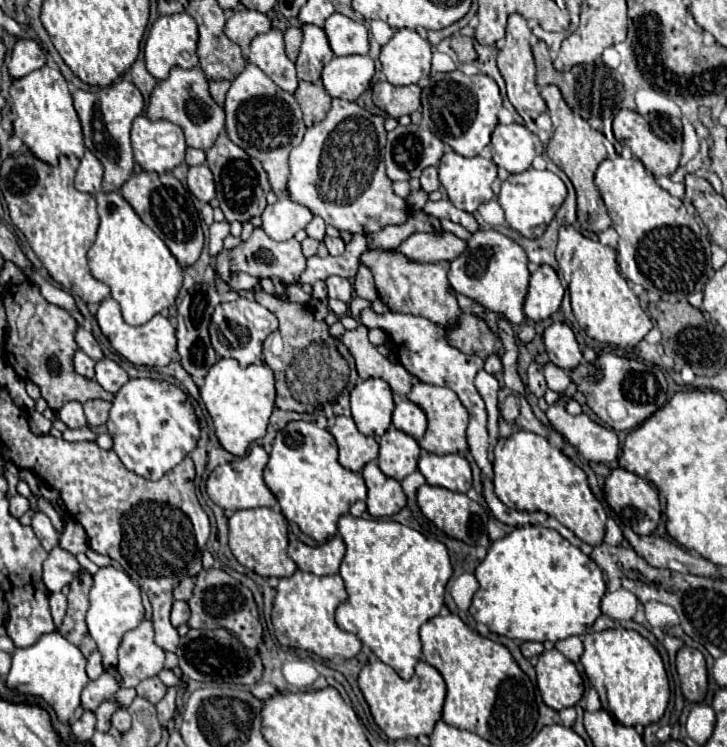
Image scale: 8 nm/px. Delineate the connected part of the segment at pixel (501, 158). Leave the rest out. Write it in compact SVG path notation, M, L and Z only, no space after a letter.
M497 124L491 134L493 162L511 174L525 172L543 148L541 140L521 124Z

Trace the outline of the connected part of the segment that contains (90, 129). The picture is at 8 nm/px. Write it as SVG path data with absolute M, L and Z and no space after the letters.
M119 80L111 84L109 88L103 88L99 92L83 92L77 90L73 94L75 110L79 114L83 134L85 134L85 146L95 154L95 158L103 164L103 192L115 192L119 190L135 172L135 160L133 160L133 148L131 148L131 124L133 120L143 114L143 96L137 90L135 84L127 80Z

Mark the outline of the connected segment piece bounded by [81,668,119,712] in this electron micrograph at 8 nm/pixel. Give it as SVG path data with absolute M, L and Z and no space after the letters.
M105 668L103 674L101 674L97 680L89 682L89 684L83 688L83 692L81 692L81 706L83 706L85 710L95 712L95 710L99 708L99 704L101 704L103 700L111 698L113 694L117 694L117 690L119 690L119 684L117 684L115 676L109 672L109 668Z

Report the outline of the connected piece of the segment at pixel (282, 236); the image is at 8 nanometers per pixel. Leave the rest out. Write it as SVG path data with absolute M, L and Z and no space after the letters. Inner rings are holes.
M281 196L275 204L267 206L261 216L263 230L277 242L293 238L297 230L303 230L313 220L313 212L307 206L293 202L289 196Z

